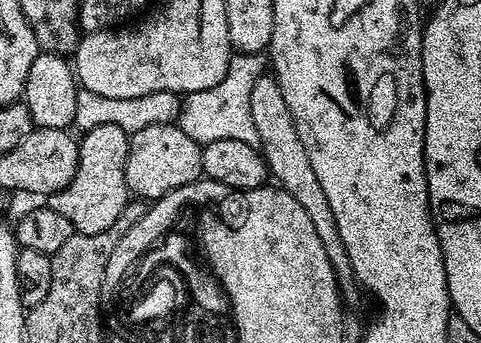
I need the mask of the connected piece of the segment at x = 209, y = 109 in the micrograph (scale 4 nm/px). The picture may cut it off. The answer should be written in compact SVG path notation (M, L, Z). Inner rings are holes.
M233 54L226 69L226 77L222 77L218 85L183 96L178 120L182 133L201 145L210 141L233 139L246 141L251 147L260 147L258 131L254 129L254 121L250 118L250 89L254 89L254 81L258 81L258 77L262 77L269 67L267 54Z

